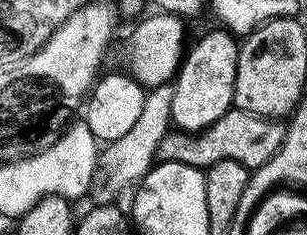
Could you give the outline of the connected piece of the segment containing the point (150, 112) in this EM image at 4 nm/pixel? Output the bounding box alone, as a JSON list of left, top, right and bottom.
[98,83,173,204]

